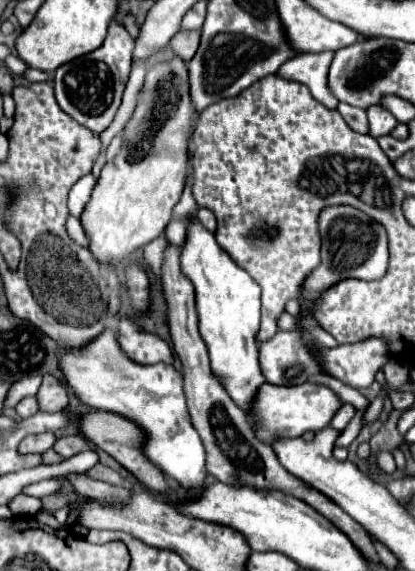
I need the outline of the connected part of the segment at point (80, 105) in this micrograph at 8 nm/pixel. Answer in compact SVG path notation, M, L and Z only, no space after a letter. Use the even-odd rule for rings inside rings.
M113 21L107 39L99 49L61 65L53 75L53 91L61 111L65 111L69 117L73 117L79 125L87 127L89 131L97 135L103 133L111 125L121 105L121 95L129 79L133 47L133 37L125 31L125 27Z

